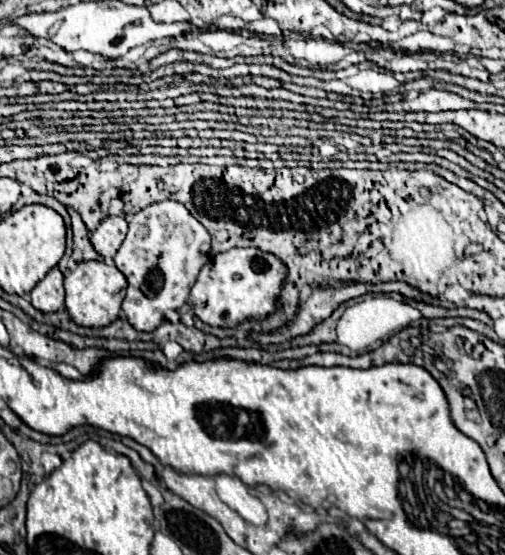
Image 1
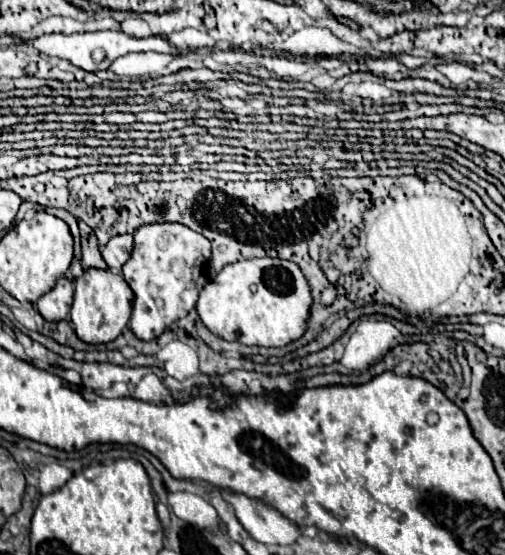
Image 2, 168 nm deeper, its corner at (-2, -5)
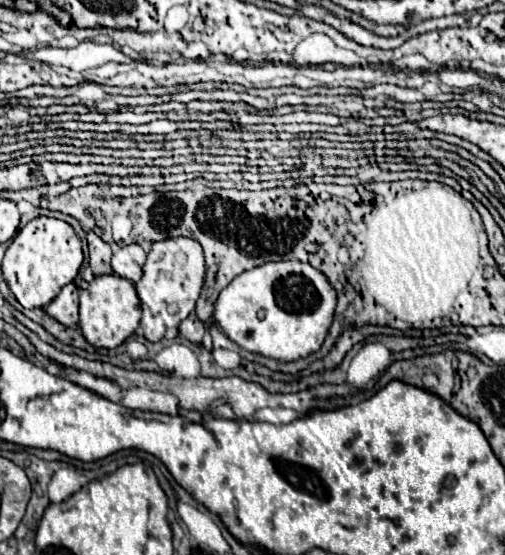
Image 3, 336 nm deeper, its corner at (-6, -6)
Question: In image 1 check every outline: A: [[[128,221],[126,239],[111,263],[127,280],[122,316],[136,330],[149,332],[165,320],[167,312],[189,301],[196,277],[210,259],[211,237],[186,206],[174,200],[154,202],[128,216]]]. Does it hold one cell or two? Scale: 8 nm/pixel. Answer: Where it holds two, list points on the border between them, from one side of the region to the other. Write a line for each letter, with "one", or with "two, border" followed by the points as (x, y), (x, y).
A: one

